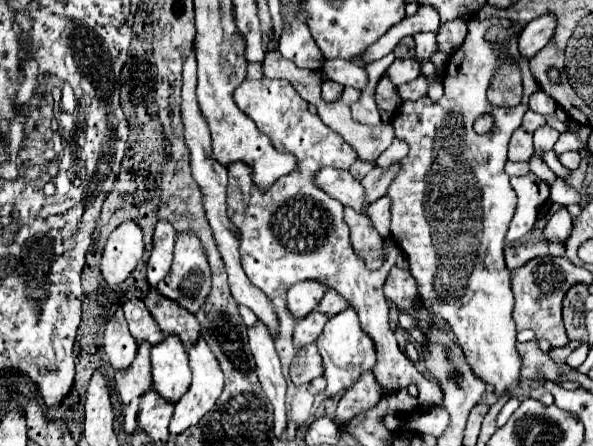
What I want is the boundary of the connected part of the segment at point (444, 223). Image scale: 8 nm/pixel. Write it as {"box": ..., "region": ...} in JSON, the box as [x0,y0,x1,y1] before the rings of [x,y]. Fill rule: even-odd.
{"box":[387,16,539,394],"region":[[[469,16],[465,24],[465,42],[449,56],[443,74],[441,100],[431,102],[429,96],[423,96],[415,102],[403,102],[391,116],[395,136],[409,146],[387,190],[391,198],[391,236],[409,262],[409,272],[417,280],[425,308],[451,326],[473,372],[489,386],[495,386],[495,394],[505,394],[519,384],[521,358],[515,350],[517,330],[511,318],[511,272],[503,258],[503,240],[515,212],[515,190],[503,166],[511,134],[521,126],[523,114],[529,110],[529,96],[539,86],[529,70],[529,58],[521,56],[517,48],[519,32],[515,32],[507,52],[523,72],[523,100],[515,108],[491,106],[485,92],[499,66],[499,56],[483,40],[483,34],[495,24],[511,28],[513,22]],[[483,114],[493,116],[493,128],[487,134],[477,134],[473,124]]]}

